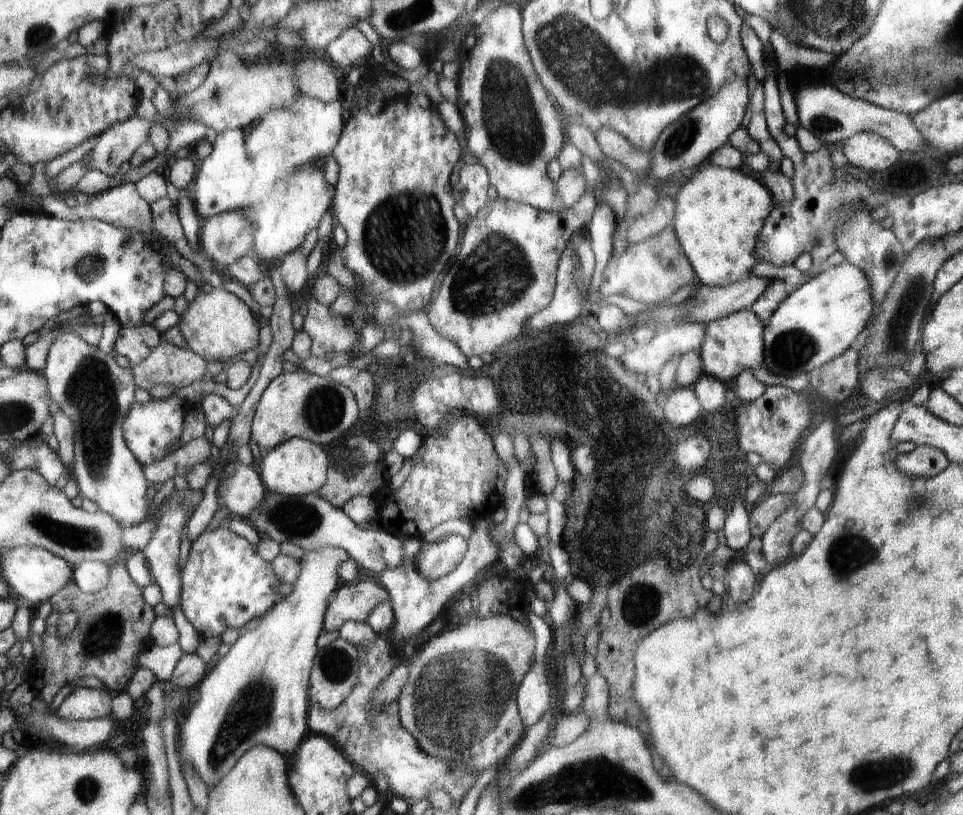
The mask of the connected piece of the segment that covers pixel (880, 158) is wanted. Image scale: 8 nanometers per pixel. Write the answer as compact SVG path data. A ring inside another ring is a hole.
M876 133L852 135L840 147L851 165L868 172L882 172L903 158L890 141Z

